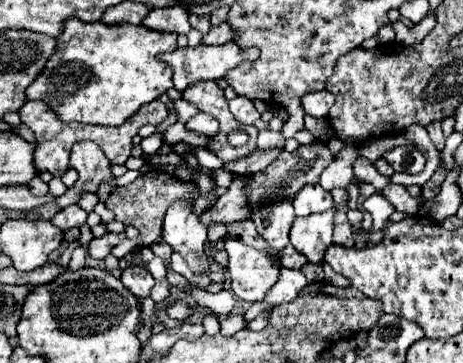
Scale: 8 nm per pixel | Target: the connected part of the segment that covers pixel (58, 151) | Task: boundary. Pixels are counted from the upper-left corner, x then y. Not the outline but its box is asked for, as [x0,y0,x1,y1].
[19,100,85,176]

